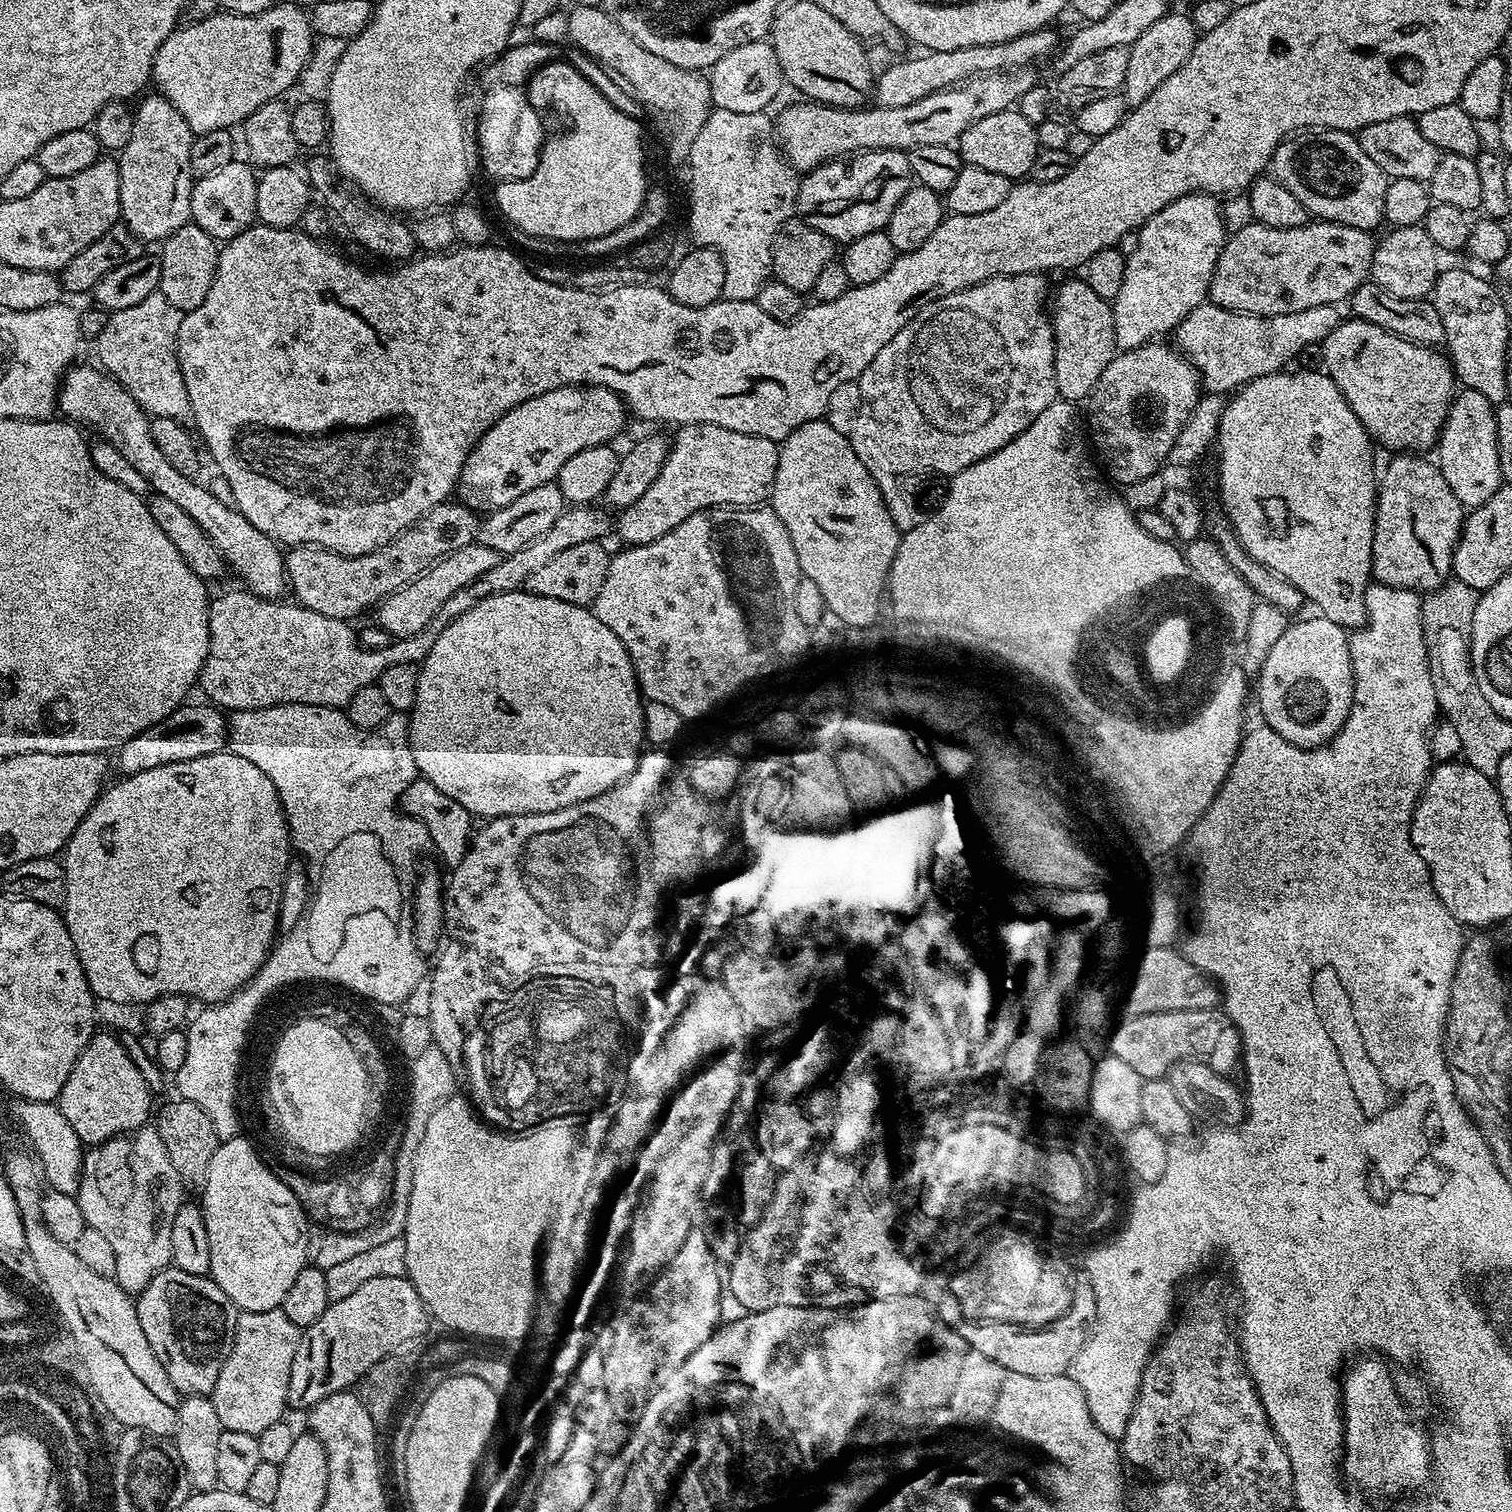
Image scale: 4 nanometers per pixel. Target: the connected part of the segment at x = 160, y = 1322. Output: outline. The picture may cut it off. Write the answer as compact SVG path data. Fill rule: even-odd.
M171 1266L159 1272L134 1300L138 1322L150 1350L162 1362L177 1393L208 1396L218 1382L230 1343L230 1305L226 1294L208 1276L186 1274Z

